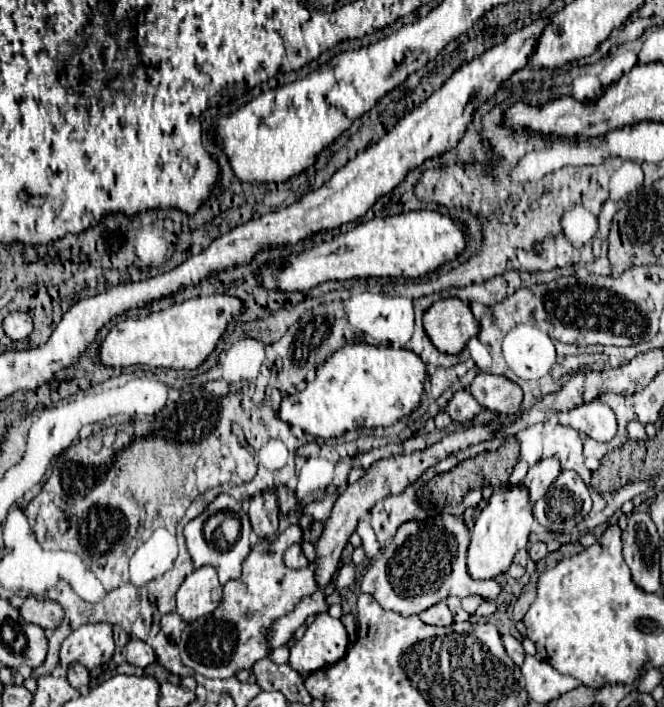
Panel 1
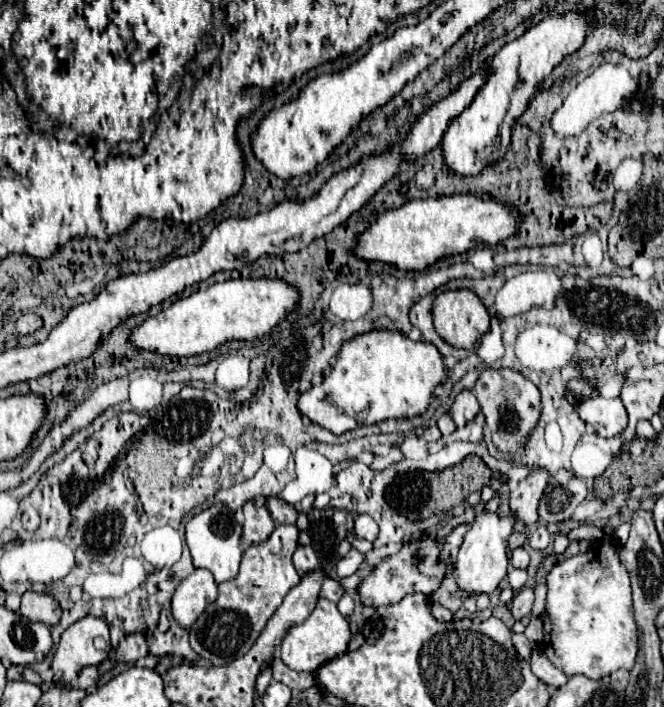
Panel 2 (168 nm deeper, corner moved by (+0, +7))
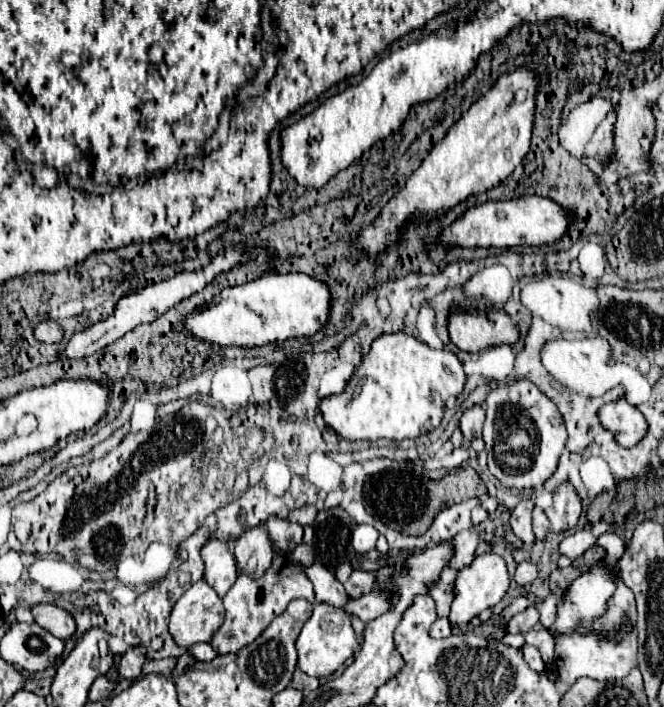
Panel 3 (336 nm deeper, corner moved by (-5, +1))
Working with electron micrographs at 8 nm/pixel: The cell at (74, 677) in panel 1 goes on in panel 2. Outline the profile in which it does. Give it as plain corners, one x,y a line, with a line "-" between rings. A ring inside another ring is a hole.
86,665
80,671
80,675
78,675
78,687
86,689
86,691
92,691
96,687
96,683
98,683
98,671
96,671
96,667

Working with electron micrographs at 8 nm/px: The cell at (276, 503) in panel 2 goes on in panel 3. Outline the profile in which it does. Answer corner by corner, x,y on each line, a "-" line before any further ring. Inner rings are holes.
269,517
267,525
267,533
269,539
273,543
273,549
277,551
285,551
287,555
301,543
303,539
303,527
297,523
289,523
285,519
279,517

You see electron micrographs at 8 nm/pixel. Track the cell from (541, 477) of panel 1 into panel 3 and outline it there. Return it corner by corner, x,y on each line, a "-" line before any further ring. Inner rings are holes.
523,499
513,511
511,511
511,529
513,533
525,543
525,545
533,545
535,543
535,533
531,529
531,511
535,507
535,499

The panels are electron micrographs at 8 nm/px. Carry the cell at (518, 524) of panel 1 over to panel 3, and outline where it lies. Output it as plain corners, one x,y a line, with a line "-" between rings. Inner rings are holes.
493,553
477,555
473,559
471,567
459,569
459,575
457,575
457,581
455,581
455,599
453,599
451,613
449,613
451,627
467,625
481,611
485,611
489,607
495,607
503,599
507,589
509,589
509,575
507,575
507,567
505,567
503,557
493,555

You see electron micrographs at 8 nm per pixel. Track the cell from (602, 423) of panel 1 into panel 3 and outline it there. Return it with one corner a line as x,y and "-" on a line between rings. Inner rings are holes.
625,399
607,403
599,409
601,425
611,431
619,445
635,447
647,433
647,421
643,413
629,405

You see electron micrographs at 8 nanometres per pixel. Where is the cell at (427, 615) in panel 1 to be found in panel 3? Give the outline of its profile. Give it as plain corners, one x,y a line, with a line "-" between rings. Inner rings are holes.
443,617
443,619
437,619
431,629
429,629
429,635
431,637
449,637
451,635
451,625
449,621

